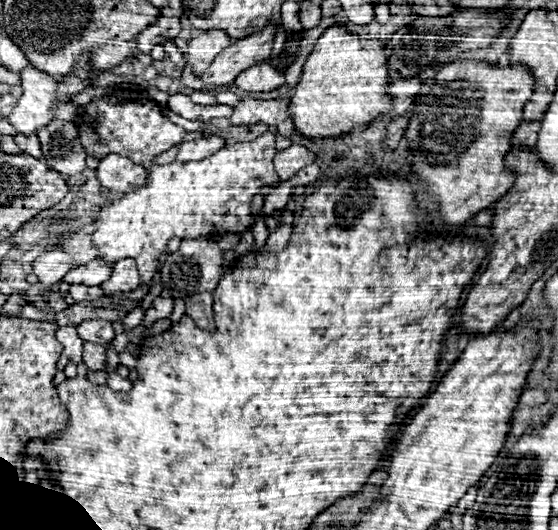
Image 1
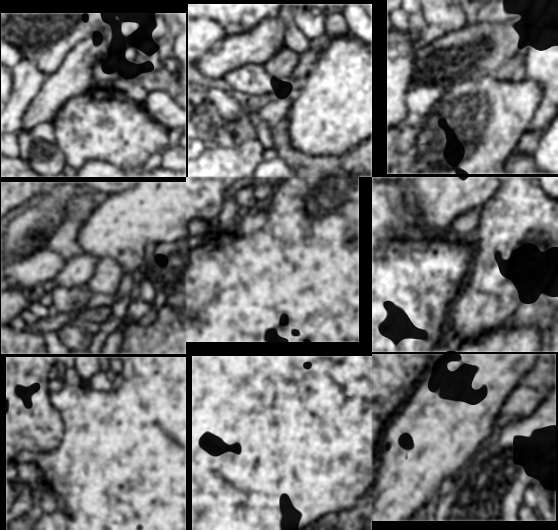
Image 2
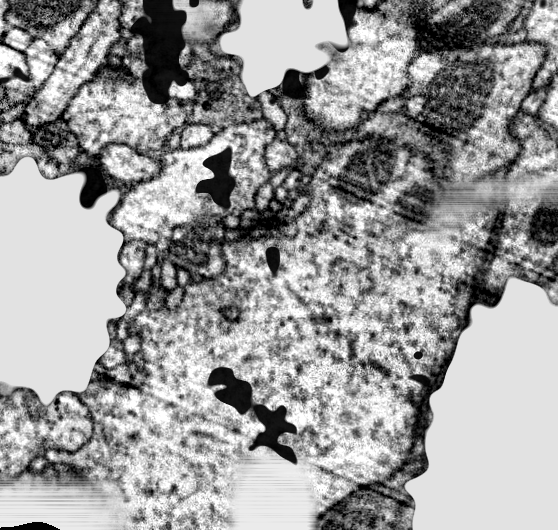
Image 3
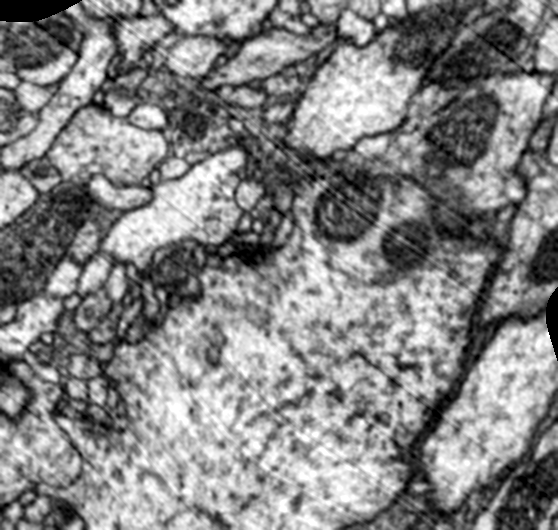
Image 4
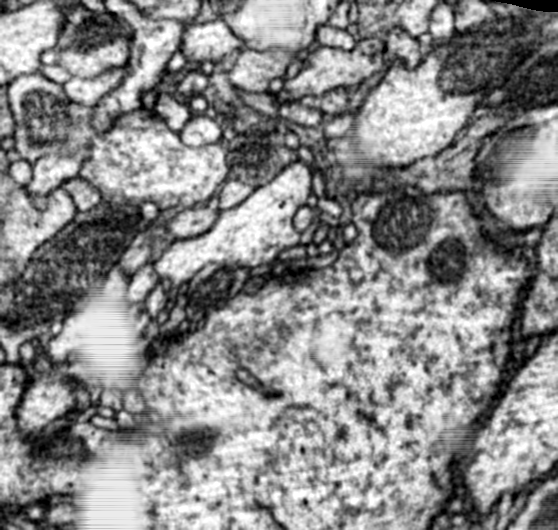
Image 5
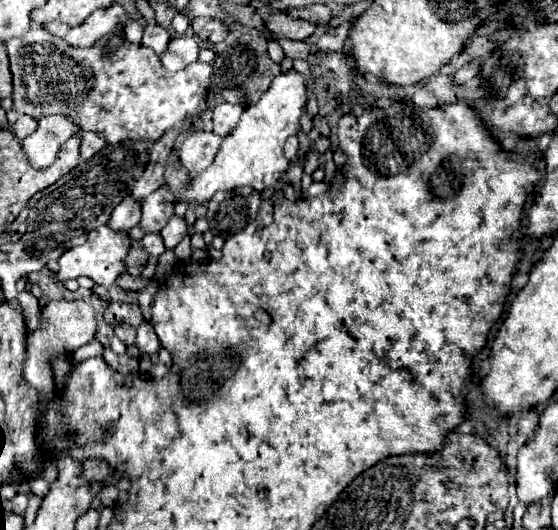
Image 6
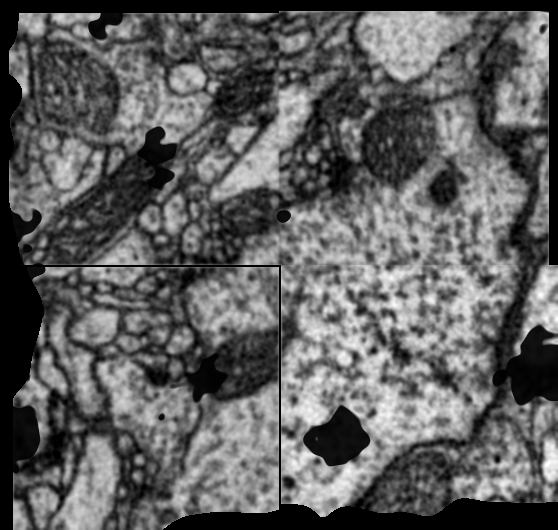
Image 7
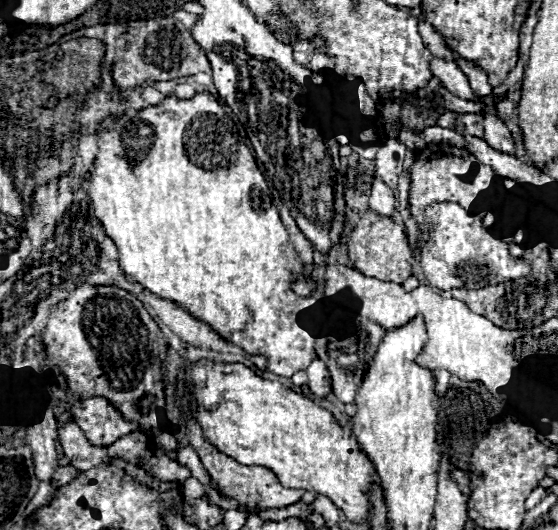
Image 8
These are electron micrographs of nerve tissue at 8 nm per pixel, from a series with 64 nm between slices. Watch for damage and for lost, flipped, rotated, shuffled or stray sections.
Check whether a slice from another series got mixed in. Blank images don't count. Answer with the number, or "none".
8

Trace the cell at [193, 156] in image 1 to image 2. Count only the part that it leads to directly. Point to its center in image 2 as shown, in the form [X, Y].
[177, 158]

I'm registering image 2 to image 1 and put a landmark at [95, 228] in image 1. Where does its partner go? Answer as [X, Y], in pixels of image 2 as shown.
[70, 227]

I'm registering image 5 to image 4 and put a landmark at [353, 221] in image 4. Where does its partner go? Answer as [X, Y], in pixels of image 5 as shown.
[403, 239]

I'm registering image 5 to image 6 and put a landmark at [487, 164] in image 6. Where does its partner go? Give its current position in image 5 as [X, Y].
[486, 249]

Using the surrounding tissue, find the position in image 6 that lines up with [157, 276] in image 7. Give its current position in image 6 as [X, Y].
[132, 276]

